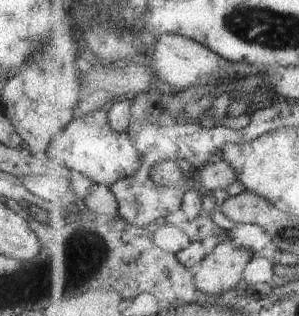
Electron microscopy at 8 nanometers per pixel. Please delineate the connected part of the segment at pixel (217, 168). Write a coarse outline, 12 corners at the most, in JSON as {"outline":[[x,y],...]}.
{"outline":[[225,160],[195,170],[194,183],[204,192],[227,189],[238,173]]}

